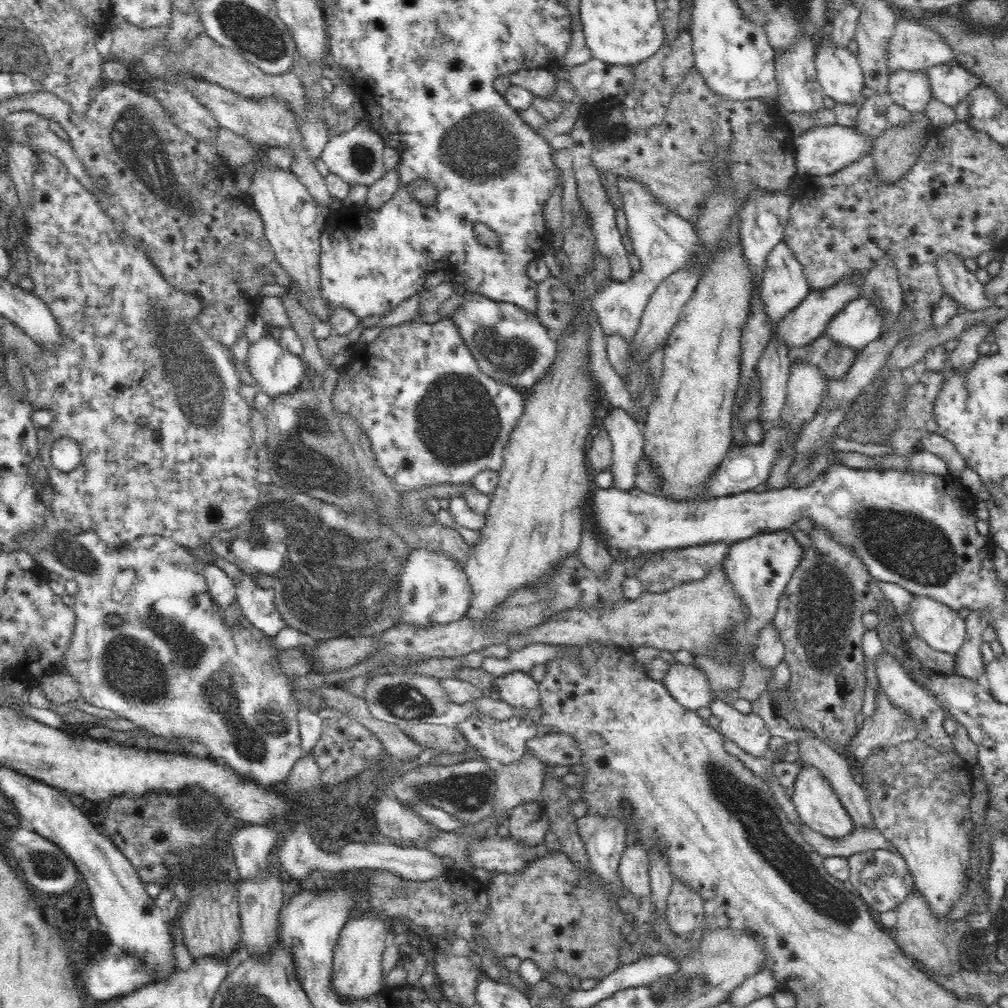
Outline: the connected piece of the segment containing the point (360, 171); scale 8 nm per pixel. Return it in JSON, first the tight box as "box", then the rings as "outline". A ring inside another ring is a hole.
{"box":[321,120,384,186],"outline":[[[368,120],[358,122],[357,128],[352,131],[336,133],[334,132],[330,140],[325,144],[321,154],[321,159],[332,174],[343,178],[348,184],[370,186],[375,180],[384,176],[382,172],[382,153],[384,143],[380,137],[368,126]]]}

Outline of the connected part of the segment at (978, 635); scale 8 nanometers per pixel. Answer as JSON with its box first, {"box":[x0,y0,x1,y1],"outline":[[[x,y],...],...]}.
{"box":[953,613,987,682],"outline":[[[970,613],[965,620],[965,639],[954,654],[953,674],[966,680],[977,682],[985,672],[981,657],[982,632],[987,627],[984,620],[976,613]]]}

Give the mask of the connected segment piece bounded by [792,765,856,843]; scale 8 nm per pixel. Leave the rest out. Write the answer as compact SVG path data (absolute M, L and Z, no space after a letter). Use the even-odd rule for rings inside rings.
M805 766L804 772L798 776L792 800L803 822L829 840L844 843L844 840L848 840L848 837L855 832L852 816L846 811L828 780L815 768Z

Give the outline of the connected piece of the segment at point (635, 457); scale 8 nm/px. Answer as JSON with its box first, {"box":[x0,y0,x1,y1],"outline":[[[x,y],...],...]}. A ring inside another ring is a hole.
{"box":[599,407,644,490],"outline":[[[612,407],[599,422],[608,429],[614,454],[614,486],[628,490],[634,487],[634,466],[644,453],[644,429],[622,407]]]}

